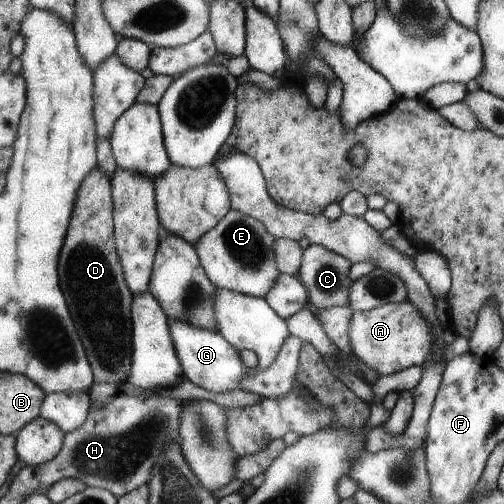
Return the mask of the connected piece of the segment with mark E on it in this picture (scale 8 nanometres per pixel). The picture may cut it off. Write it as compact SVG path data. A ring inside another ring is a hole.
M232 209L194 246L208 277L218 289L266 298L283 275L276 257L276 243L277 239L268 232L267 225L262 220Z

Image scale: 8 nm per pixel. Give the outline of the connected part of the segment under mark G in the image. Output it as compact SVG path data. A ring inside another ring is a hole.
M171 320L171 336L175 341L176 353L183 362L186 379L209 392L224 393L232 390L242 390L250 393L257 393L260 396L271 397L277 394L282 388L287 388L295 383L295 377L299 369L299 355L302 349L302 340L291 336L284 348L268 368L260 366L246 367L240 350L236 349L222 334L196 328L184 320Z

